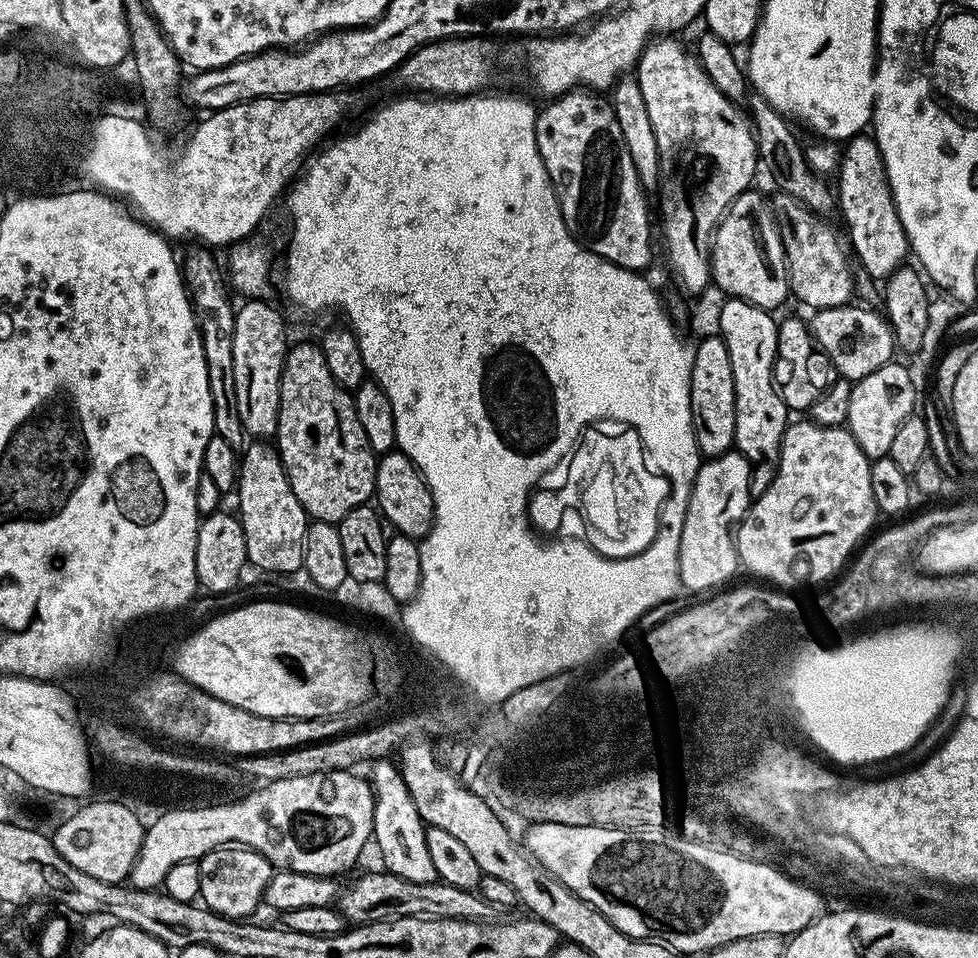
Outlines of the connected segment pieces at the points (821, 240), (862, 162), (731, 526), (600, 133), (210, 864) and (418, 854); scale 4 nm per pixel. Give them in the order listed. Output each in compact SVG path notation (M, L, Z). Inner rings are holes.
M777 191L776 197L771 197L772 214L776 218L776 225L780 227L780 236L784 240L784 253L788 256L788 287L793 297L797 296L808 310L821 308L840 308L849 303L854 296L854 268L848 265L850 252L845 241L836 233L832 224L827 224L825 217L818 212L811 212L785 192Z
M871 135L854 136L843 145L839 174L840 177L834 180L834 191L838 216L844 219L844 224L848 227L847 243L855 259L856 256L860 259L859 267L867 272L873 281L883 281L895 268L901 267L907 261L904 259L909 259L910 249L908 235L894 206L882 154Z
M735 450L724 452L720 456L714 456L705 459L701 463L700 469L696 472L696 481L692 483L692 493L690 494L690 502L686 506L686 522L682 522L682 542L678 550L678 566L680 567L680 582L685 589L688 588L692 592L704 592L707 588L716 588L719 584L727 585L732 575L735 574L736 568L738 572L738 557L736 555L736 541L734 539L734 529L739 525L740 521L744 519L744 515L748 512L750 503L750 495L748 491L752 488L752 468L754 468L753 461L748 460L743 454Z
M573 90L565 92L562 96L555 97L551 102L548 102L545 108L541 107L536 113L536 145L538 146L538 154L546 166L546 174L552 183L552 189L556 191L558 206L562 210L562 218L566 222L572 237L586 250L590 250L618 266L629 268L631 272L640 272L652 260L652 232L654 236L653 225L652 228L648 225L648 204L644 201L646 190L640 184L638 174L634 170L634 162L630 158L630 150L626 150L626 142L622 138L622 126L618 126L618 118L614 114L612 105L605 97L603 100L600 96L603 95L596 90Z
M225 846L210 850L198 863L200 873L202 874L199 899L202 901L203 907L209 908L211 912L217 912L218 915L225 916L231 920L244 920L251 917L248 915L256 907L261 907L264 899L264 891L274 871L274 865L263 854L254 851L253 848Z
M385 758L375 761L371 768L370 783L376 793L372 823L374 839L382 850L387 871L398 878L406 878L406 882L434 882L438 877L427 849L426 825L418 814L418 806L414 806L414 798L410 798L406 790L399 767L391 759Z

